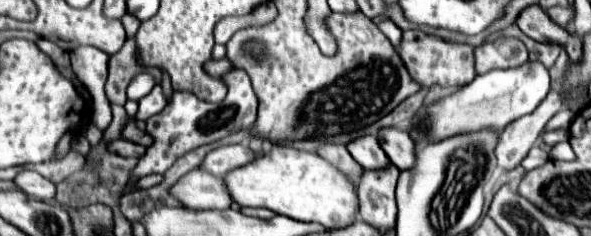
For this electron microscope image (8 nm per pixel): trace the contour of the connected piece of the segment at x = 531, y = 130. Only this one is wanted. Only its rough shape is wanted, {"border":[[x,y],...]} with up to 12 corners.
{"border":[[550,90],[534,112],[510,122],[496,148],[498,166],[516,168],[560,108]]}

